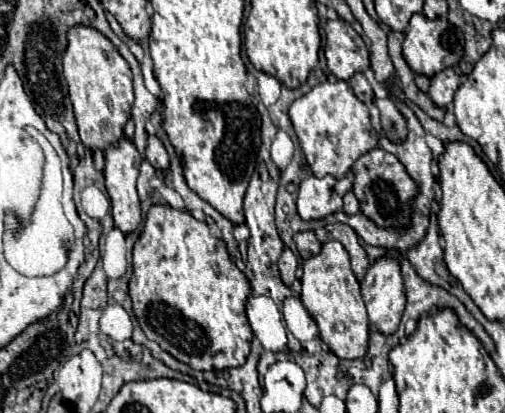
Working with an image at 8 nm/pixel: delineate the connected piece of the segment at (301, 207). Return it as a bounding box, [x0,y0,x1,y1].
[297,178,343,220]

